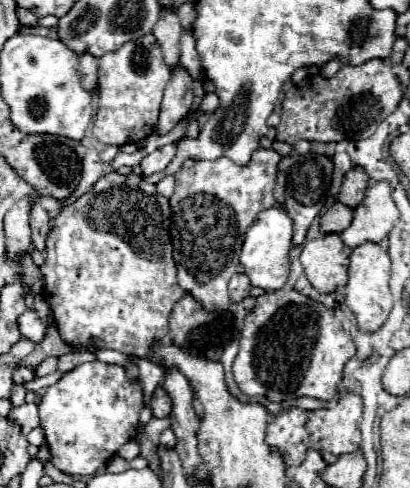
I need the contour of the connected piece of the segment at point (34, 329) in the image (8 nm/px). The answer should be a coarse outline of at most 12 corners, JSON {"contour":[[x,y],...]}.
{"contour":[[27,310],[17,320],[23,338],[39,344],[47,326],[35,310]]}

